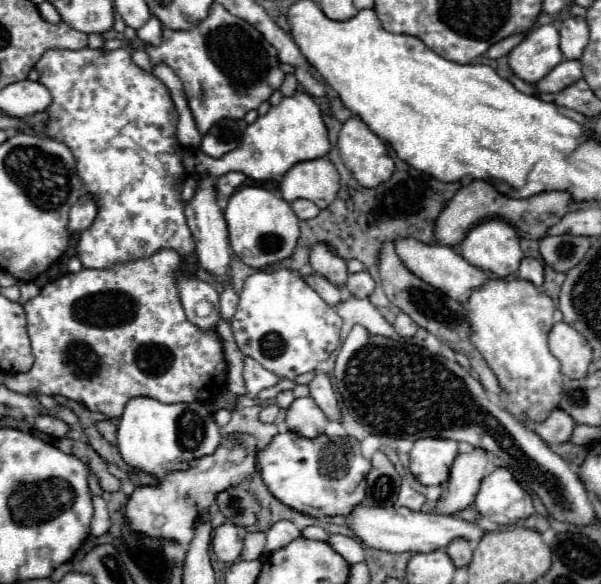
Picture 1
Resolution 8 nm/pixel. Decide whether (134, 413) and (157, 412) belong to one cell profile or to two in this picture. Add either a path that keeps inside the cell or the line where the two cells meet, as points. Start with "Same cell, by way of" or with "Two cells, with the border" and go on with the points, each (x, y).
Same cell, by way of (146, 410)

